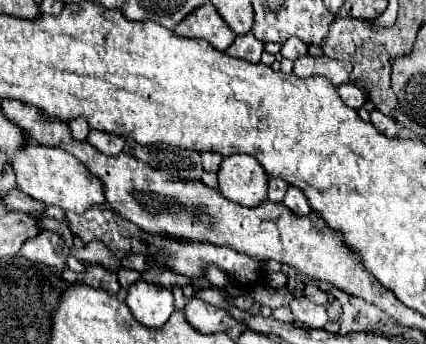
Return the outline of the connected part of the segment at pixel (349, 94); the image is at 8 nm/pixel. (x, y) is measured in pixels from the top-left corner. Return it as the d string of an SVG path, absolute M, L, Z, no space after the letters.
M352 83L340 85L340 87L338 87L338 95L340 95L342 101L344 101L348 107L352 107L352 109L360 109L360 107L366 103L364 93L362 93L356 85L352 85Z

